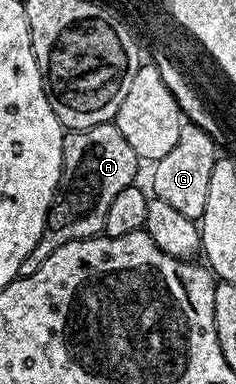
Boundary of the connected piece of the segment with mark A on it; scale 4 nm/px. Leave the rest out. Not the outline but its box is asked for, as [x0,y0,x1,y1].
[19,121,139,276]

